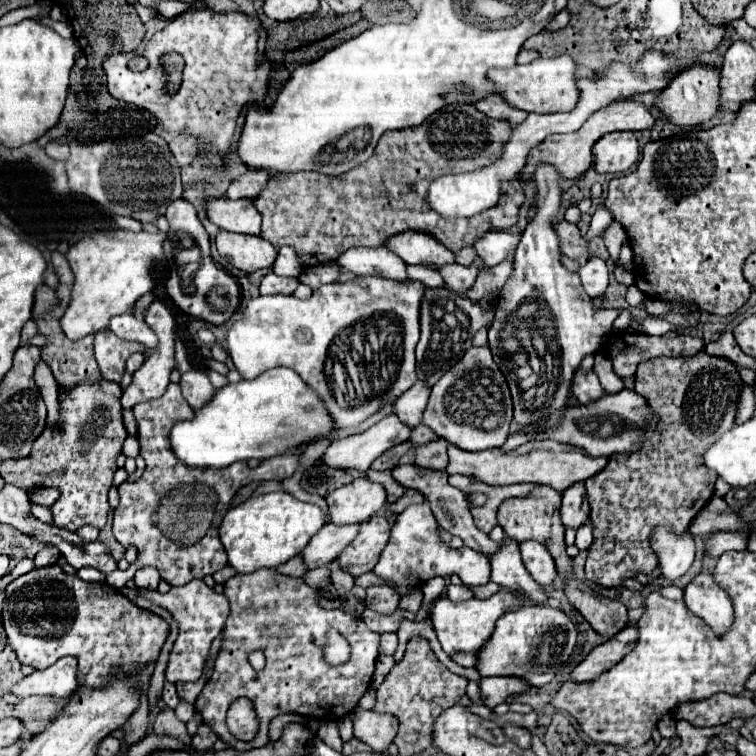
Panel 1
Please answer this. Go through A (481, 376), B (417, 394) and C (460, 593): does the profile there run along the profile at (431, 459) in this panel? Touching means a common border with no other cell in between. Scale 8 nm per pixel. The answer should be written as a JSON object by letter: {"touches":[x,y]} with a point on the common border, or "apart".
{"A":{"touches":[445,439]},"B":"apart","C":"apart"}

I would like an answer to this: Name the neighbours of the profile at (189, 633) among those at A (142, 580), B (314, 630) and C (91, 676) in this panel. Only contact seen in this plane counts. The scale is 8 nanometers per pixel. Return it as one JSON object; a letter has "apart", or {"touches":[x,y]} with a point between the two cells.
{"A":{"touches":[145,589]},"B":{"touches":[229,612]},"C":{"touches":[125,596]}}

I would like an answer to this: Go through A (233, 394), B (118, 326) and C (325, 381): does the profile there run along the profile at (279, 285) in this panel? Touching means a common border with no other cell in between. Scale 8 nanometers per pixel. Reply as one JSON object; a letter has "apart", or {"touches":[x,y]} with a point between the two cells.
{"A":"apart","B":"apart","C":{"touches":[274,294]}}

